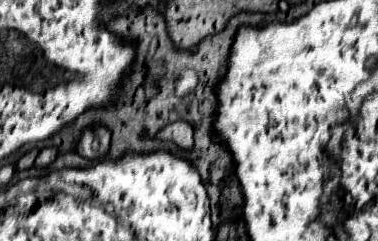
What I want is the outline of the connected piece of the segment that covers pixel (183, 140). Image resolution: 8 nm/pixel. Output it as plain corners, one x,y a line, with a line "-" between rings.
174,121
170,125
166,125
160,133
158,139
164,141
172,141
182,149
190,149
194,145
194,133
192,133
192,125
188,121

